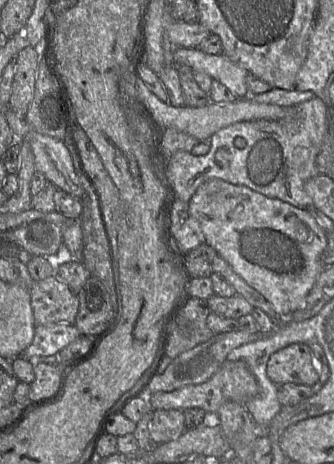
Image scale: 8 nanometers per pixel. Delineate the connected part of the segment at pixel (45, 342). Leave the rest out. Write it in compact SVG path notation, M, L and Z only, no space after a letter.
M74 324L36 325L32 342L19 356L34 365L39 357L57 354L80 336Z

